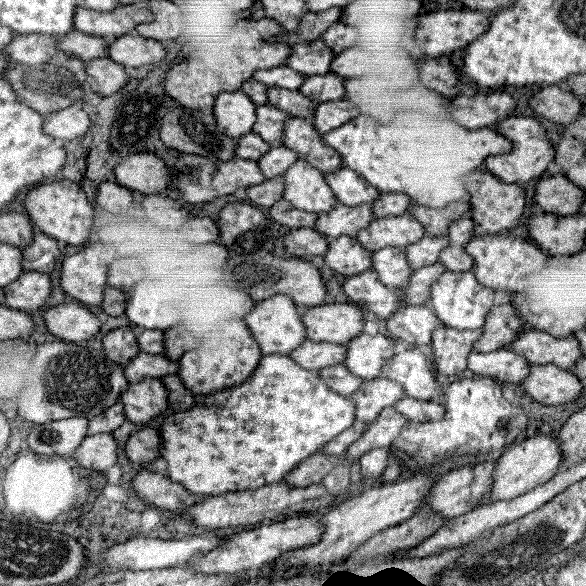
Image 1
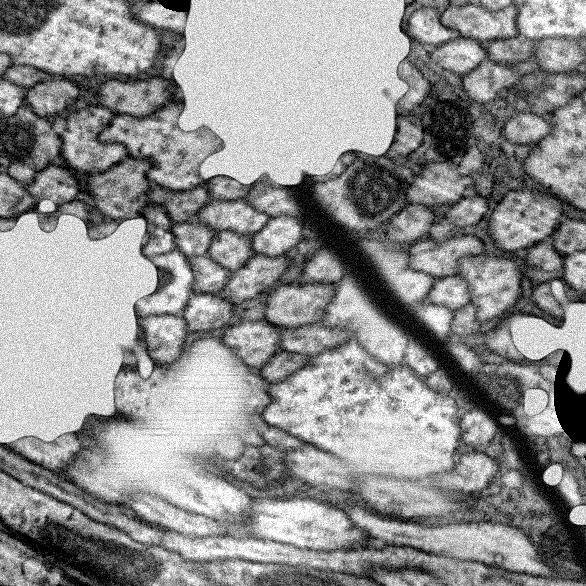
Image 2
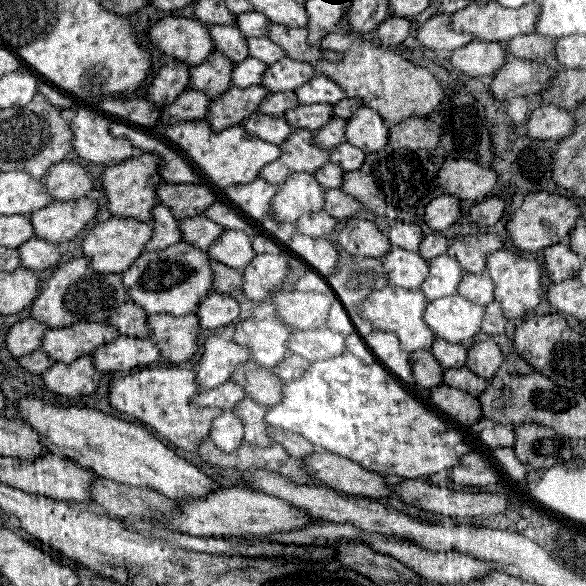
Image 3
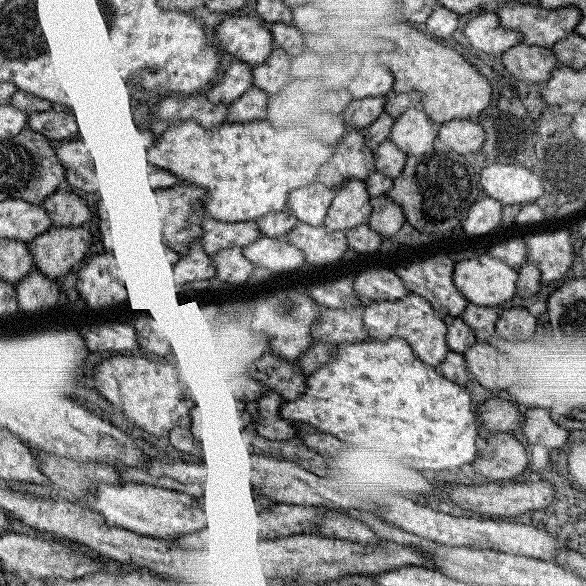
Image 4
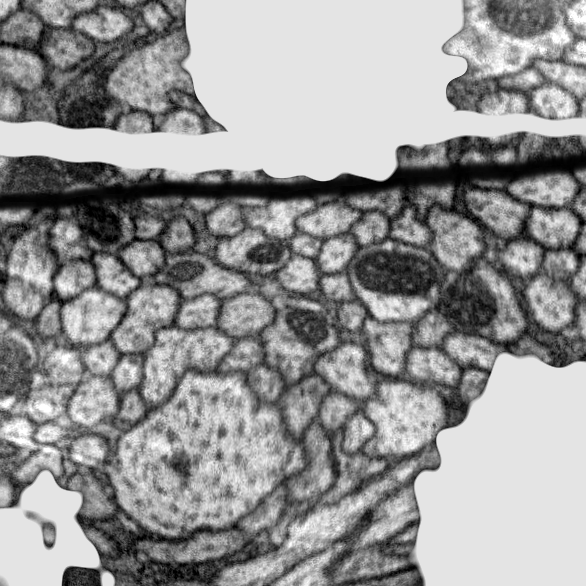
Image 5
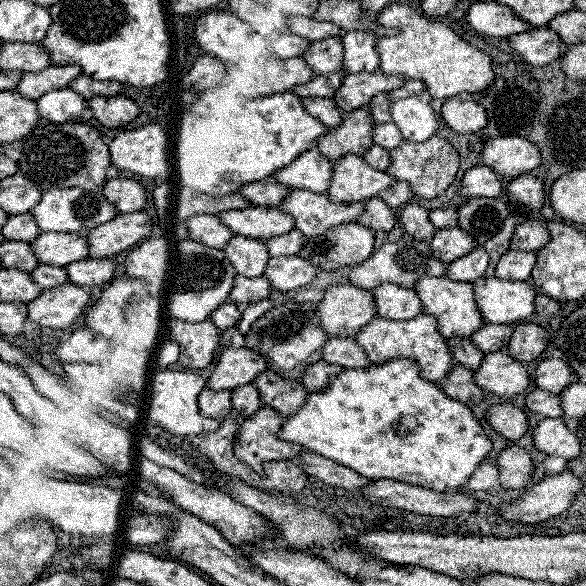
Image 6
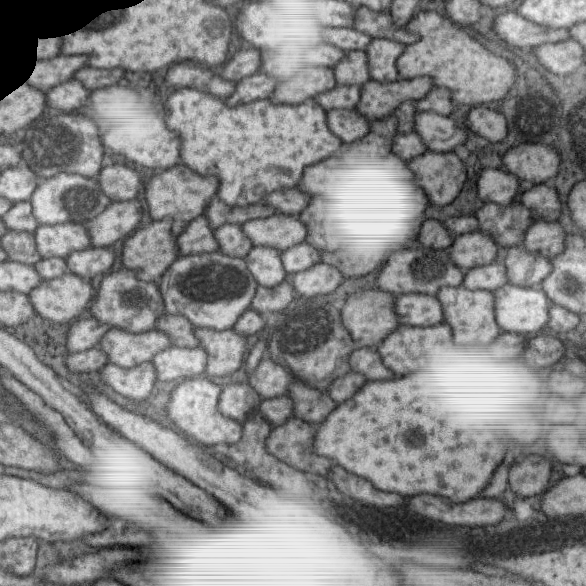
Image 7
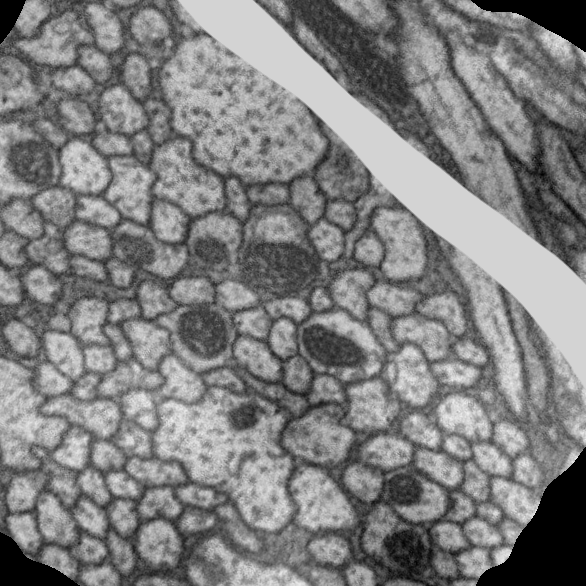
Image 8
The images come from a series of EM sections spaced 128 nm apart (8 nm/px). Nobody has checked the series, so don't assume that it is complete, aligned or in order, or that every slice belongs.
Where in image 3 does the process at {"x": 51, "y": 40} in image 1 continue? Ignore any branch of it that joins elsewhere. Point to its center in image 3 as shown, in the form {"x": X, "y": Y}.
{"x": 573, "y": 52}

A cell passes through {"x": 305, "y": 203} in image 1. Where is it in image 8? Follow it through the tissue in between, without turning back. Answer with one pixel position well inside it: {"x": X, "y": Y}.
{"x": 150, "y": 341}

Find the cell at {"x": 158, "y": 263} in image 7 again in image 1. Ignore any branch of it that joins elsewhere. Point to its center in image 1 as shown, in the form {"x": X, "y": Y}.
{"x": 501, "y": 262}

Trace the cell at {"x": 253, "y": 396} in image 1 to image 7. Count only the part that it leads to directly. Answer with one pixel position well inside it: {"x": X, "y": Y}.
{"x": 408, "y": 437}

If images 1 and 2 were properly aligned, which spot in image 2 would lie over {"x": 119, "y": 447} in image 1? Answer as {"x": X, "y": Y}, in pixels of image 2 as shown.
{"x": 488, "y": 431}

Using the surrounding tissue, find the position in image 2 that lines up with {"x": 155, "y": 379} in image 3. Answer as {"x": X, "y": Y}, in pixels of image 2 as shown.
{"x": 162, "y": 379}

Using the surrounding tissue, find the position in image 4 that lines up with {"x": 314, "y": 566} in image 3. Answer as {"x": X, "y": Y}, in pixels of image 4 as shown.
{"x": 329, "y": 556}

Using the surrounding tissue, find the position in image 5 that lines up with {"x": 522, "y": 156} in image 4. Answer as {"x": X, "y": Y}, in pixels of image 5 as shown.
{"x": 85, "y": 175}

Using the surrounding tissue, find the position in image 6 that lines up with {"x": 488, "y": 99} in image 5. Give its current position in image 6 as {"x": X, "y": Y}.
{"x": 113, "y": 104}

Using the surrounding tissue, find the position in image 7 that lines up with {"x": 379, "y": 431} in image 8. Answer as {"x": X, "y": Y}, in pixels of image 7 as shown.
{"x": 144, "y": 233}

